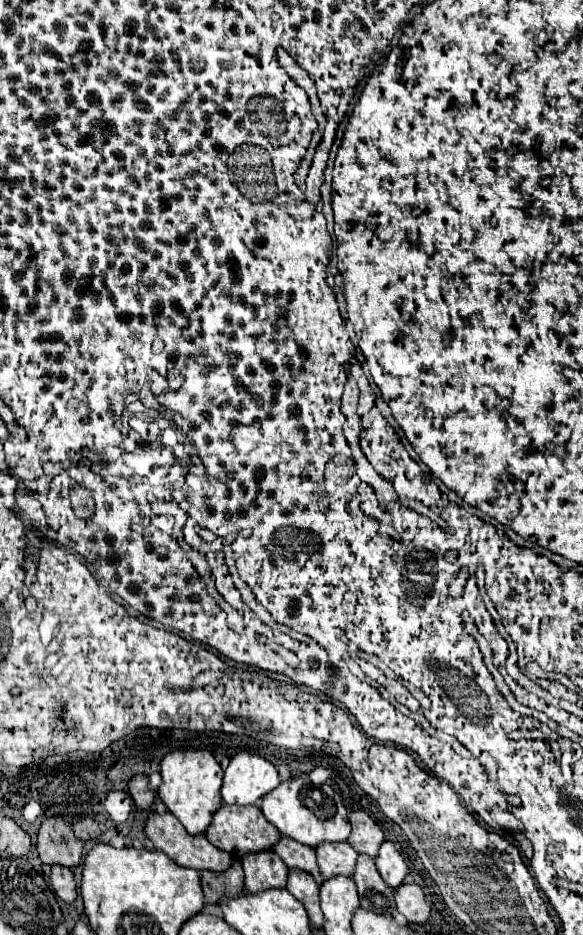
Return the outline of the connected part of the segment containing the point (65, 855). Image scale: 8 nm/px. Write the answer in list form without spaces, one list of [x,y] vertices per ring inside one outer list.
[[[61,818],[43,820],[37,834],[37,852],[43,864],[75,868],[81,864],[85,842],[73,834],[71,824]]]

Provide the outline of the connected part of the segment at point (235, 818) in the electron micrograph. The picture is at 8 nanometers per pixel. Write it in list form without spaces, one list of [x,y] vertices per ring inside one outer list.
[[[223,804],[219,812],[215,812],[211,826],[205,832],[205,838],[217,846],[223,852],[233,854],[235,858],[243,858],[247,852],[263,852],[263,850],[273,850],[273,846],[279,842],[281,834],[273,828],[271,822],[265,820],[261,810],[257,806],[227,806]]]

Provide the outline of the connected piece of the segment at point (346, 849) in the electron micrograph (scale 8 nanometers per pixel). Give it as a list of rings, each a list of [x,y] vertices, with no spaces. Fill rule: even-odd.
[[[333,842],[333,844],[319,844],[315,848],[317,862],[321,868],[321,876],[325,880],[335,876],[353,876],[357,852],[347,842]]]

